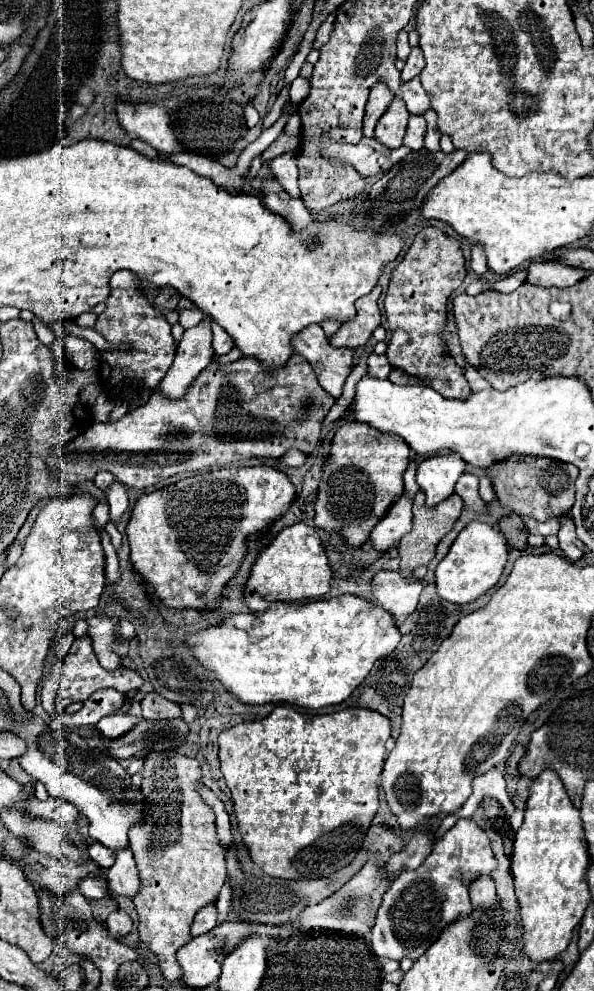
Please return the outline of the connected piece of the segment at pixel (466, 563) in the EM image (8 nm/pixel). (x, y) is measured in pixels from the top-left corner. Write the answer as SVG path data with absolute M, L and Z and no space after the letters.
M469 522L451 544L449 554L437 564L437 594L453 604L467 604L483 596L489 588L493 588L499 582L507 562L507 552L507 538L501 530L485 522Z

